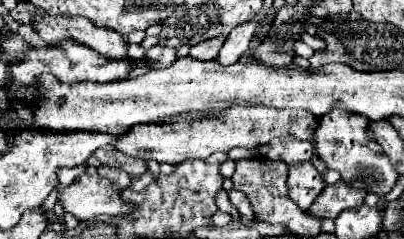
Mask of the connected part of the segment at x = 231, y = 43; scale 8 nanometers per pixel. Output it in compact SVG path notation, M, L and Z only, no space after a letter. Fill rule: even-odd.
M253 20L253 22L245 24L245 26L237 26L237 30L233 30L233 34L227 36L227 40L225 40L225 44L223 44L223 48L221 48L221 52L219 52L219 56L215 60L221 66L235 64L241 58L241 54L247 52L249 42L251 42L257 26L259 26L259 20Z

